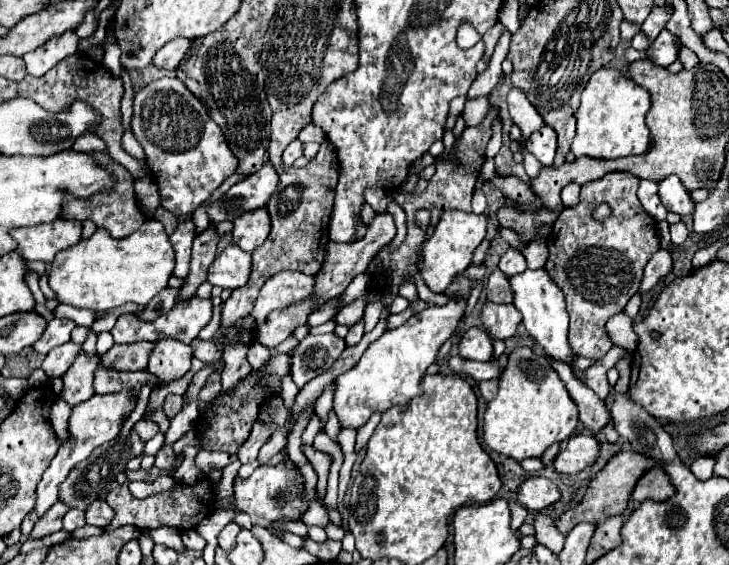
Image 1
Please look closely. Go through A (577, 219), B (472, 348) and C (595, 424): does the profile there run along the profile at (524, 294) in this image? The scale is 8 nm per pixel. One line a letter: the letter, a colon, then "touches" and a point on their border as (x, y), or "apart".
A: touches (566, 308)
B: apart
C: touches (556, 359)

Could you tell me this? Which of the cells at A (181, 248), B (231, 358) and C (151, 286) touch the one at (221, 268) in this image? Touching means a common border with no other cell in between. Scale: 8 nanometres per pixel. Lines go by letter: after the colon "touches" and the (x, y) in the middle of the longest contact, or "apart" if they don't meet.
A: apart
B: apart
C: apart

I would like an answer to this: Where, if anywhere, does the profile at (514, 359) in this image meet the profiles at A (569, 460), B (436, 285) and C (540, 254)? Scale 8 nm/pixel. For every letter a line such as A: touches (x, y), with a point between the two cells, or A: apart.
A: touches (568, 437)
B: apart
C: apart

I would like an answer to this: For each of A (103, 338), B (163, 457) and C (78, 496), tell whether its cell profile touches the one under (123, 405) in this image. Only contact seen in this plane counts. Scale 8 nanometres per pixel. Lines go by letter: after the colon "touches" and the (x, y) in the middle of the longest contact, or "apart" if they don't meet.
A: apart
B: apart
C: touches (79, 462)

